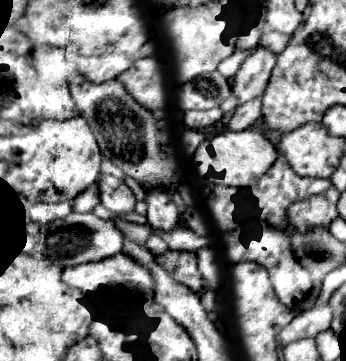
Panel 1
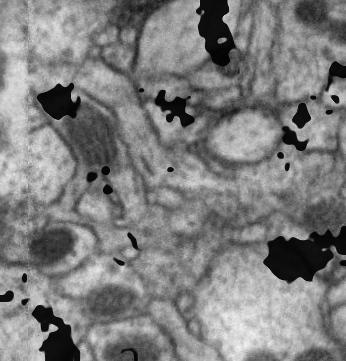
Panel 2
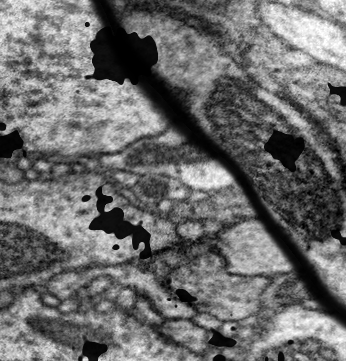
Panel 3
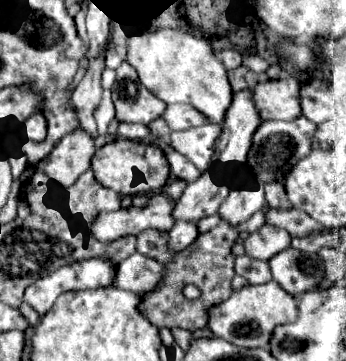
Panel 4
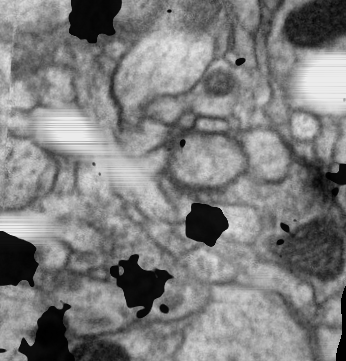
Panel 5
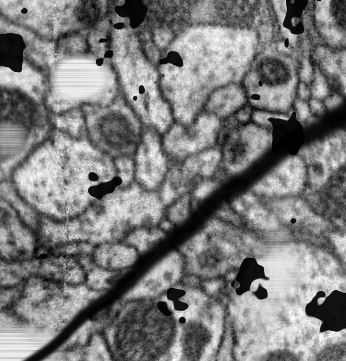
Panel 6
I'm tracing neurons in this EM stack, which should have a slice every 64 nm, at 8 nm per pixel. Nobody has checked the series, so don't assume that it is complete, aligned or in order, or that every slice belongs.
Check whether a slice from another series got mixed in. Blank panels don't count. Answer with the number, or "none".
3

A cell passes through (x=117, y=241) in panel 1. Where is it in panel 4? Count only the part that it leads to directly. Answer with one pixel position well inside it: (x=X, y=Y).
(x=297, y=273)

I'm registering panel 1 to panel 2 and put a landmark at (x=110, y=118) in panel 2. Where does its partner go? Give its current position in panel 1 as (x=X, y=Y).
(x=142, y=116)

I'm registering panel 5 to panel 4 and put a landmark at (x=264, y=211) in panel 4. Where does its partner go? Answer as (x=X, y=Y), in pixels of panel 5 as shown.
(x=75, y=201)

